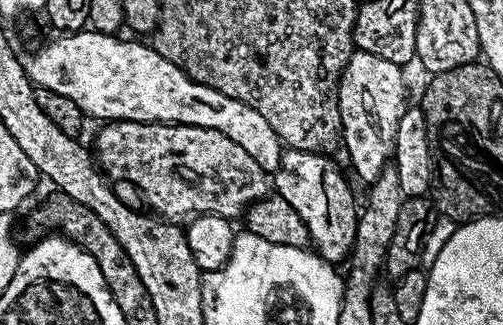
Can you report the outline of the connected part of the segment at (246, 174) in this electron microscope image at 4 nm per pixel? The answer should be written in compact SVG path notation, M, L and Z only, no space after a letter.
M106 121L101 124L98 136L92 142L92 151L97 166L111 180L123 179L131 183L146 198L145 206L151 212L171 221L181 220L181 215L219 215L231 221L237 220L257 199L268 194L266 179L268 172L249 155L244 148L236 145L232 137L207 127L190 127L187 123L141 123L140 121Z

